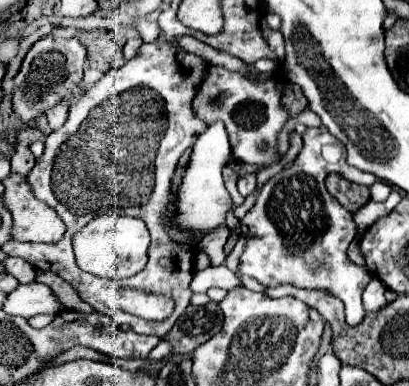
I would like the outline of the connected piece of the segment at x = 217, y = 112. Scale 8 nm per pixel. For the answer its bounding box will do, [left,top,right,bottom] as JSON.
[196,67,290,165]

